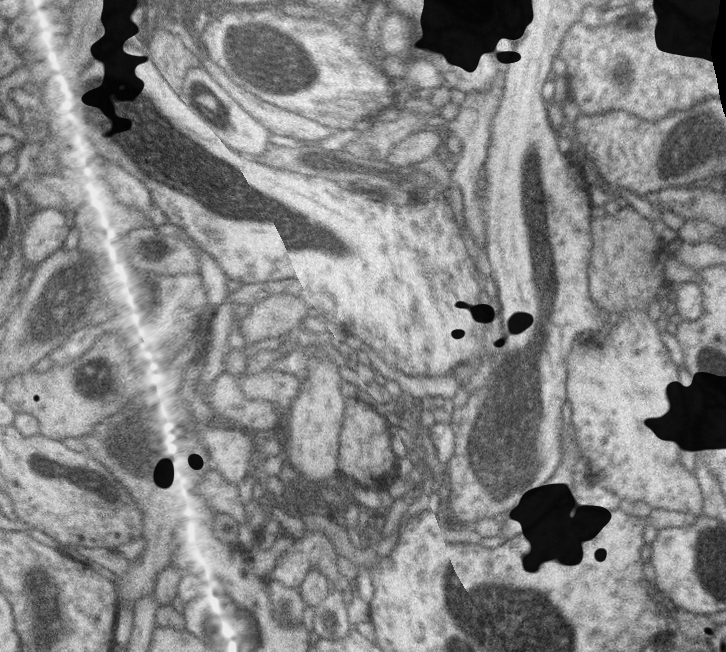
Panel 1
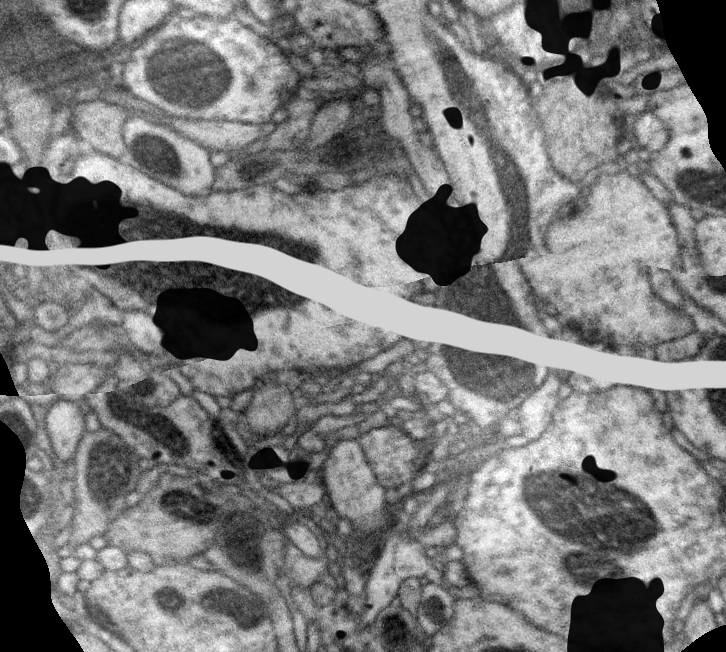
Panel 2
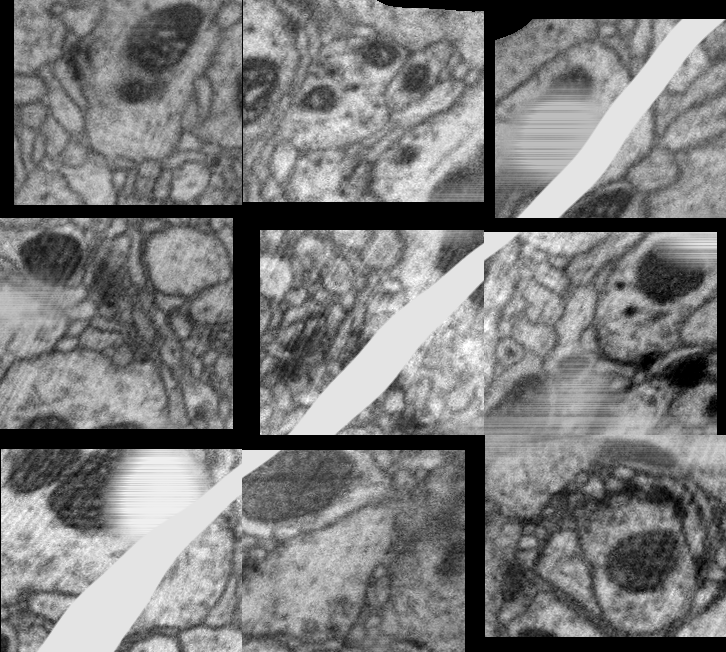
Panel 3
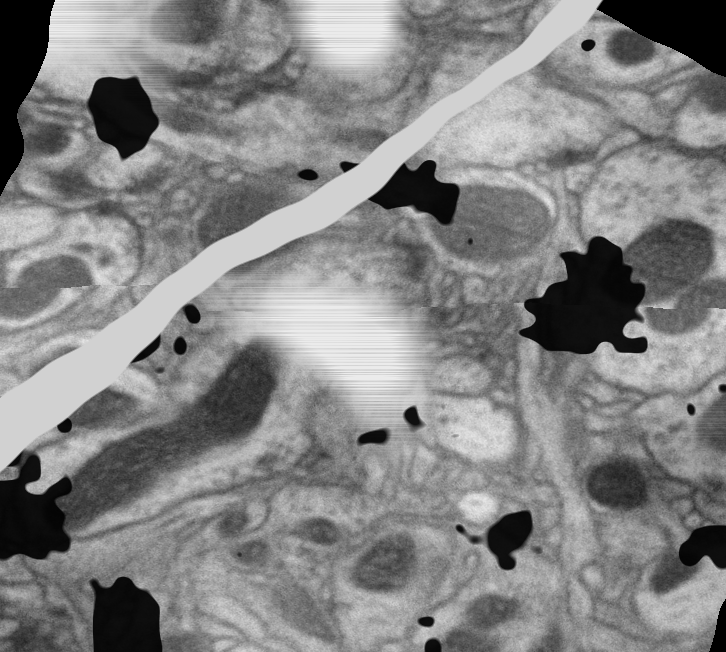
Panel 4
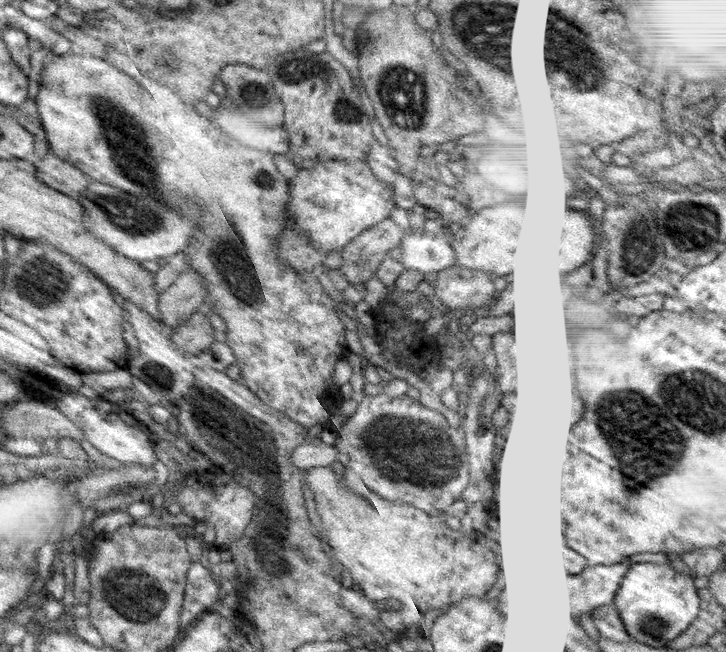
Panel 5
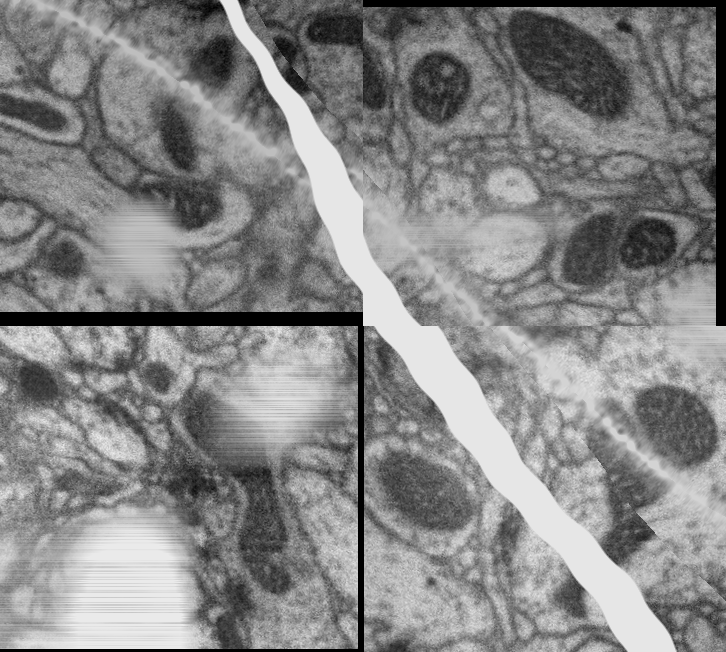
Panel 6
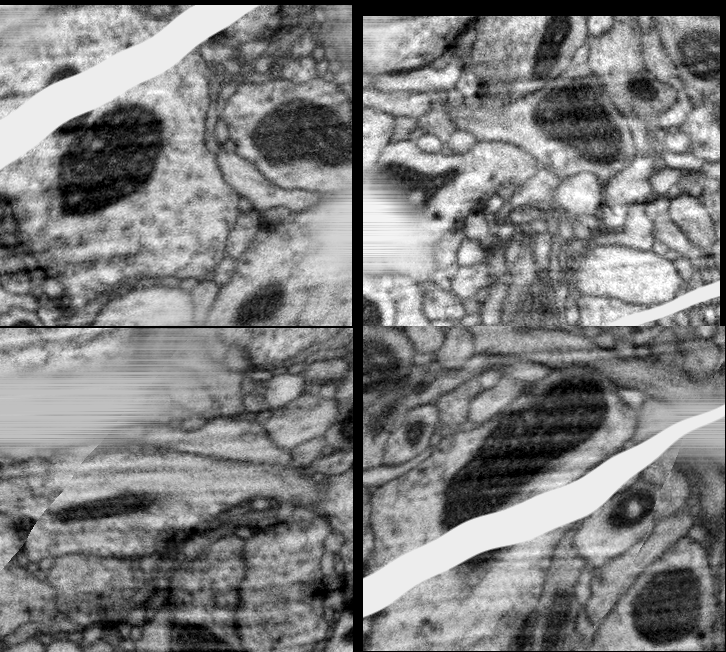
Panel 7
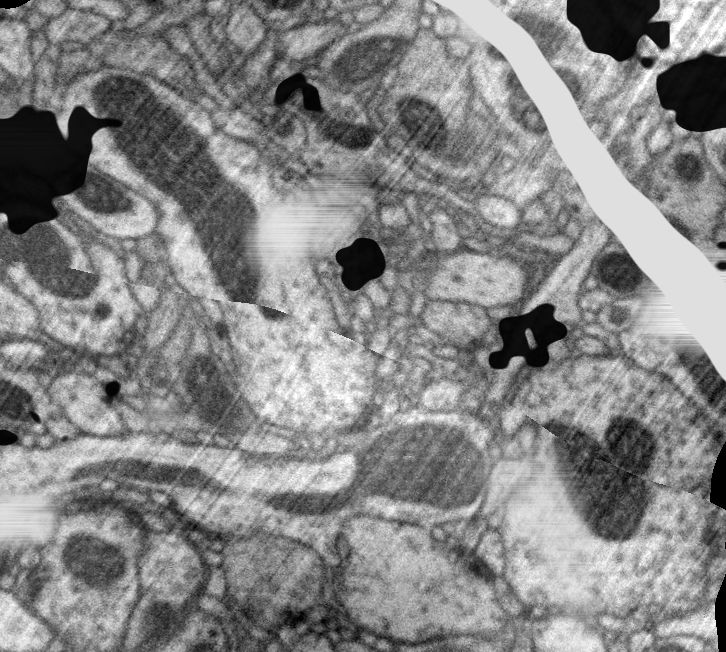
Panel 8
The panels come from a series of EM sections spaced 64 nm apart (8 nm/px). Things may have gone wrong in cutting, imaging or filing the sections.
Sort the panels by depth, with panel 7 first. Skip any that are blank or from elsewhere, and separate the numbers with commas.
7, 1, 2, 8, 4, 3, 5, 6

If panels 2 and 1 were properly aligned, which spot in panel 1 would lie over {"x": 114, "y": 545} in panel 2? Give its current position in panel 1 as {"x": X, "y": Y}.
{"x": 10, "y": 406}

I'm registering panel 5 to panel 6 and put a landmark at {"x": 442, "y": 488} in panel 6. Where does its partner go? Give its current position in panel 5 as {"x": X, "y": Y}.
{"x": 427, "y": 446}

